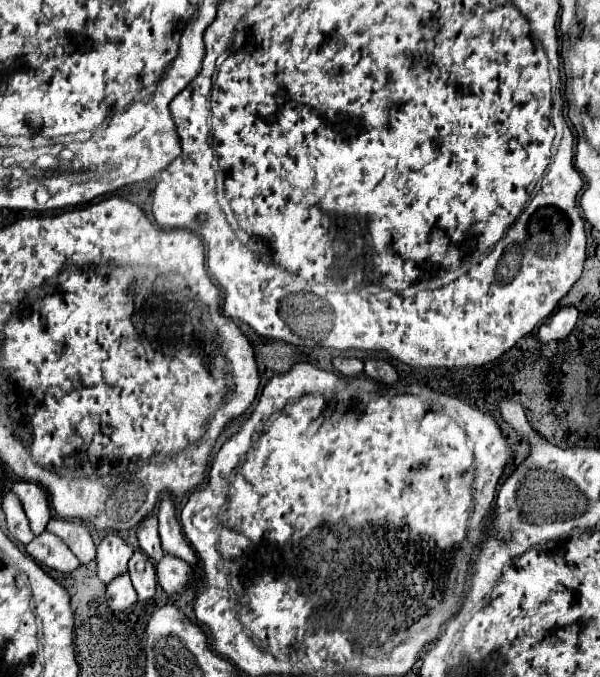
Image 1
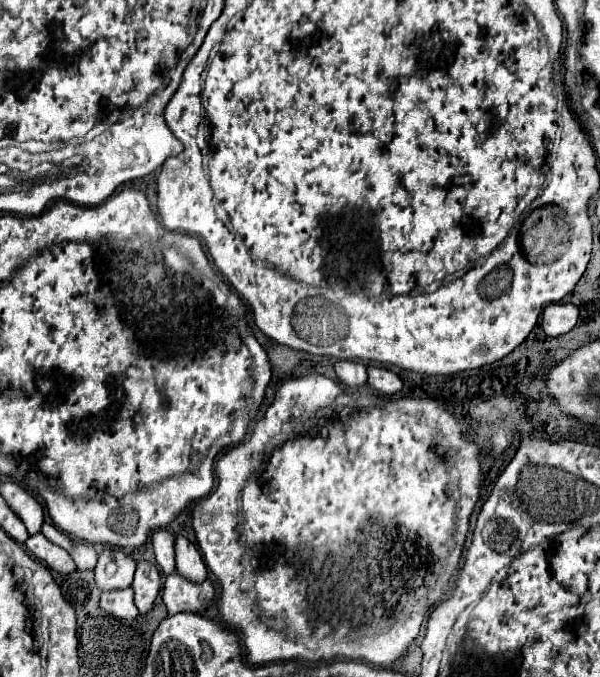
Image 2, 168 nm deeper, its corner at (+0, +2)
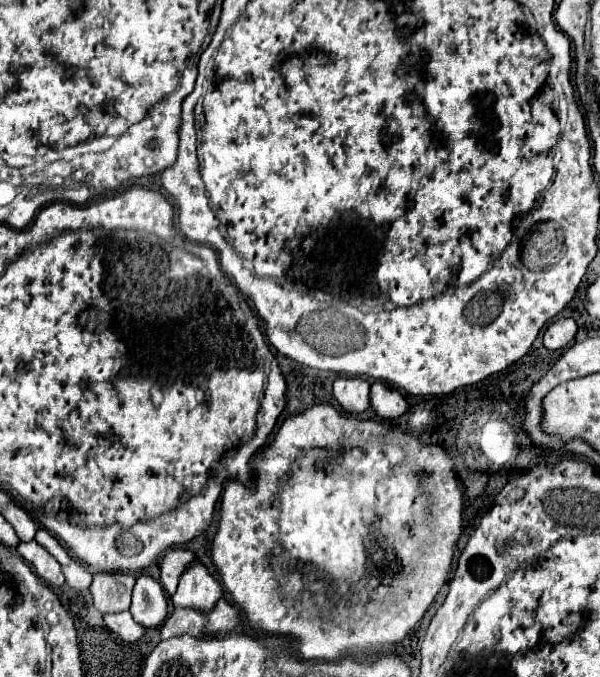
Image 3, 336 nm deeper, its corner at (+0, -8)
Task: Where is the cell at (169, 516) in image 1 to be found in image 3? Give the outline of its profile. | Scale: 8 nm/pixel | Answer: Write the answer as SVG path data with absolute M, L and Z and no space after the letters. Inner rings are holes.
M193 563L179 581L177 593L171 597L173 607L189 607L201 613L209 613L215 603L223 597L223 589L219 581L201 565Z

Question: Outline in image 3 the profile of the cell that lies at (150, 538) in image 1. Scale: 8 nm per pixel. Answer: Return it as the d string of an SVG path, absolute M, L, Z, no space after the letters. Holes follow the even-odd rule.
M169 549L165 553L163 563L161 563L161 581L169 595L173 595L177 591L179 577L193 561L195 561L195 555L185 549Z

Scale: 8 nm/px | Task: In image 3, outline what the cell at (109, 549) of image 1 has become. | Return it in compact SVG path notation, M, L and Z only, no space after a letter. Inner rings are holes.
M97 573L93 575L91 595L99 613L121 613L131 605L135 577L127 573Z

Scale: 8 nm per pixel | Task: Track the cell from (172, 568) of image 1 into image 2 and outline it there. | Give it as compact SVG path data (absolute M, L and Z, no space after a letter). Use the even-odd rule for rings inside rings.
M177 571L165 577L163 601L167 605L169 615L181 613L181 611L197 613L209 605L213 595L215 595L215 589L209 579L205 579L203 583L193 583L183 575L179 575Z

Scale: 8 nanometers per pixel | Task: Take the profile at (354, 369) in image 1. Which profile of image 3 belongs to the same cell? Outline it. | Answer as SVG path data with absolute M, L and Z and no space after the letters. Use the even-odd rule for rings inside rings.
M339 377L333 383L333 397L347 413L369 409L369 383L361 377Z

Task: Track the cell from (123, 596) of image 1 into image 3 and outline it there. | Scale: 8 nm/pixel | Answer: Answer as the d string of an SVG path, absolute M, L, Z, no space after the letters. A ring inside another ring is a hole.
M129 611L105 615L105 625L107 625L113 633L117 633L123 641L127 641L127 643L139 641L139 639L143 637L143 633L145 633L145 627L139 625L139 623L135 623Z

